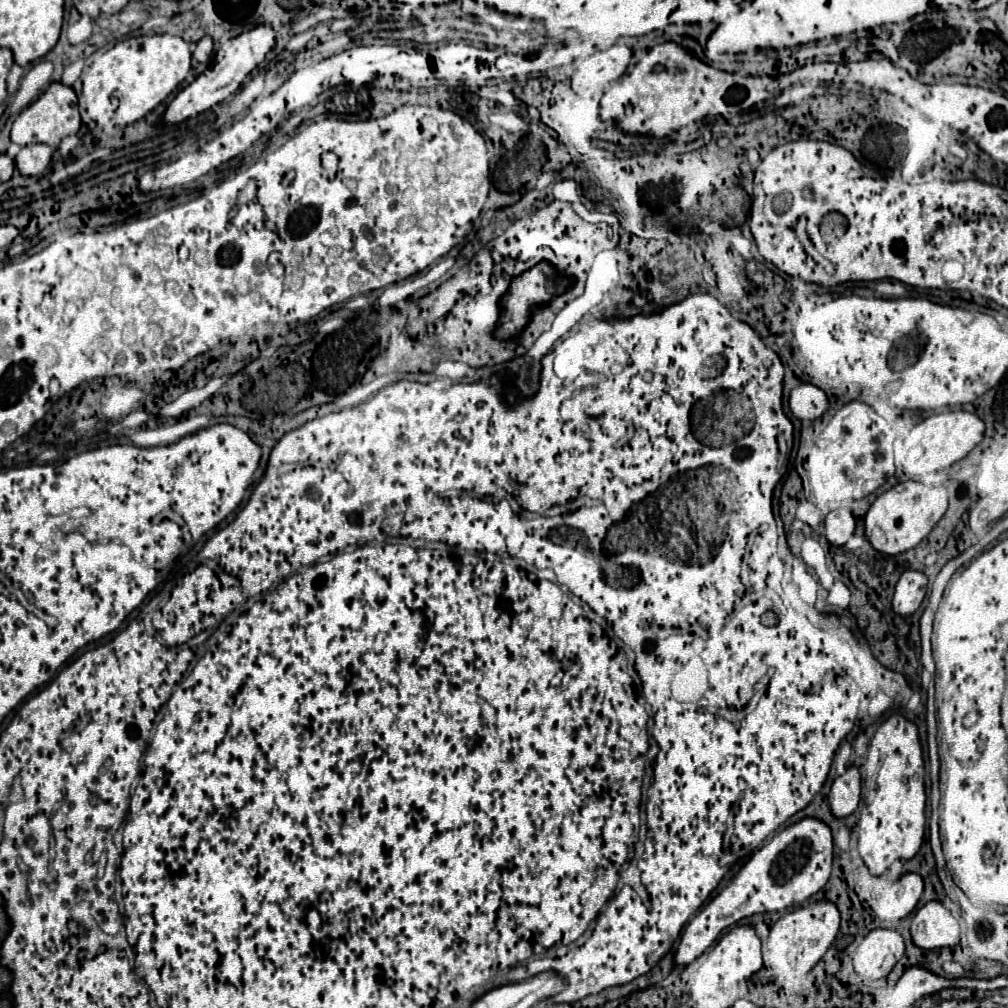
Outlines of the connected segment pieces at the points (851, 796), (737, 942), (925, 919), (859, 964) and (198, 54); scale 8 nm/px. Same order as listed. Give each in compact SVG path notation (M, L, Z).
M850 766L842 776L838 776L832 782L828 802L830 802L834 816L838 816L838 818L846 818L858 808L858 802L860 802L860 770L856 766Z
M752 924L734 926L728 934L720 938L720 942L708 952L704 964L696 972L696 994L694 1004L706 1000L704 994L710 994L716 988L732 988L740 982L746 982L754 972L762 968L762 942Z
M940 900L926 902L912 918L912 940L922 950L956 946L960 942L958 920Z
M876 928L854 952L854 970L864 978L884 978L904 956L904 936L898 930Z
M204 36L202 40L198 40L198 42L194 44L194 58L196 58L198 62L202 62L204 58L208 58L208 56L212 54L212 48L214 48L214 40L212 40L210 36Z

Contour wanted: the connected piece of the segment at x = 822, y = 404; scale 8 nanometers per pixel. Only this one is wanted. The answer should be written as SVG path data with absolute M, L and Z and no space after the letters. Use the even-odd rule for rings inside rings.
M800 384L790 392L790 410L800 420L816 420L830 408L824 390L814 384Z

